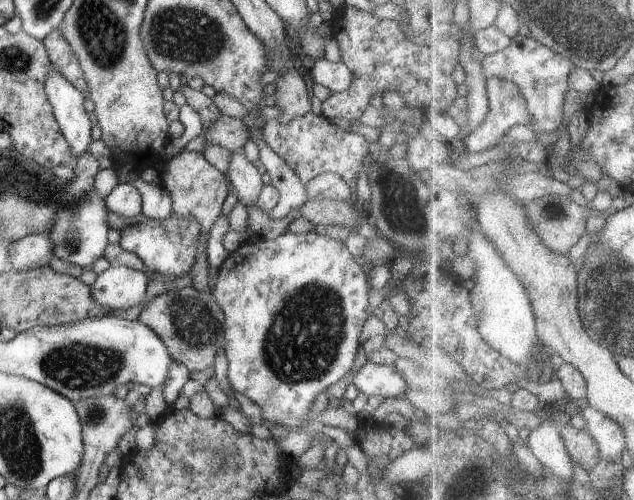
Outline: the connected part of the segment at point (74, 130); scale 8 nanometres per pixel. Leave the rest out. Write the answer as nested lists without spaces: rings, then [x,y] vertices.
[[[57,70],[49,72],[45,82],[47,98],[52,106],[53,118],[61,129],[63,138],[71,146],[73,164],[85,152],[89,152],[89,144],[96,138],[96,128],[85,110],[85,92],[79,92],[65,76]]]

